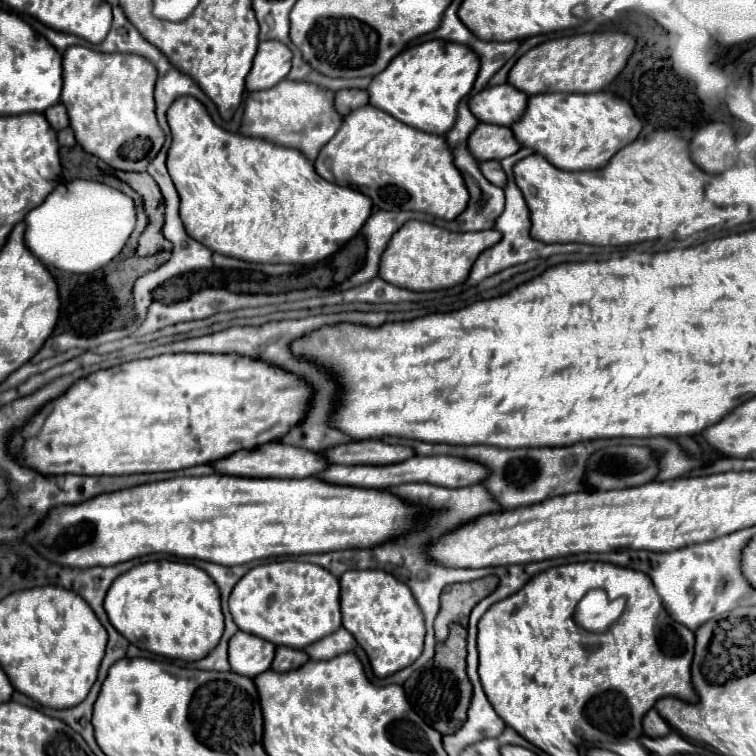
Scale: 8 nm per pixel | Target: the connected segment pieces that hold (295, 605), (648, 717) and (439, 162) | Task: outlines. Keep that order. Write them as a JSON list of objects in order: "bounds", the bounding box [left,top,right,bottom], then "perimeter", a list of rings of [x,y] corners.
[{"bounds":[229,560,341,648],"perimeter":[[[298,560],[268,561],[251,568],[233,588],[229,598],[229,612],[239,630],[255,634],[263,640],[275,642],[275,646],[305,648],[327,634],[333,634],[341,626],[339,612],[339,580],[317,564]]]},{"bounds":[643,710,671,736],"perimeter":[[[649,710],[643,718],[643,730],[647,736],[665,736],[671,732],[671,728],[667,726],[667,722],[655,712],[655,710]]]},{"bounds":[315,106,469,220],"perimeter":[[[363,106],[343,118],[339,132],[321,148],[315,170],[327,182],[367,194],[379,210],[417,210],[455,220],[467,206],[469,192],[443,136],[411,128],[387,112]]]}]

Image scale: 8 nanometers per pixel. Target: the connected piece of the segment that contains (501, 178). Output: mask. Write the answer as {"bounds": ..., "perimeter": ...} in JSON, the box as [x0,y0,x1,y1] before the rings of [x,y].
{"bounds":[479,160,507,188],"perimeter":[[[497,160],[481,162],[481,164],[479,164],[479,170],[481,170],[481,174],[483,174],[491,184],[495,184],[495,186],[499,186],[499,188],[503,188],[503,186],[505,186],[507,178],[505,178],[503,168],[501,168],[501,164],[499,164]]]}

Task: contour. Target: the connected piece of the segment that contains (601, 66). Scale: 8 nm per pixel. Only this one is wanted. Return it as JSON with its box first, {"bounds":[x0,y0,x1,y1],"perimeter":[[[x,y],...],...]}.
{"bounds":[509,32,635,96],"perimeter":[[[593,32],[549,40],[523,54],[509,72],[509,84],[527,96],[543,92],[599,92],[625,68],[635,38],[623,32]]]}

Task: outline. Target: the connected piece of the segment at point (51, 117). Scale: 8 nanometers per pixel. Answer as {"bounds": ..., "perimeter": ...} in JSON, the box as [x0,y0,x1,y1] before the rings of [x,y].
{"bounds":[45,104,69,130],"perimeter":[[[55,104],[55,106],[47,108],[47,110],[45,110],[45,118],[49,120],[49,124],[51,124],[55,130],[63,130],[63,128],[69,126],[69,116],[67,116],[63,104]]]}

